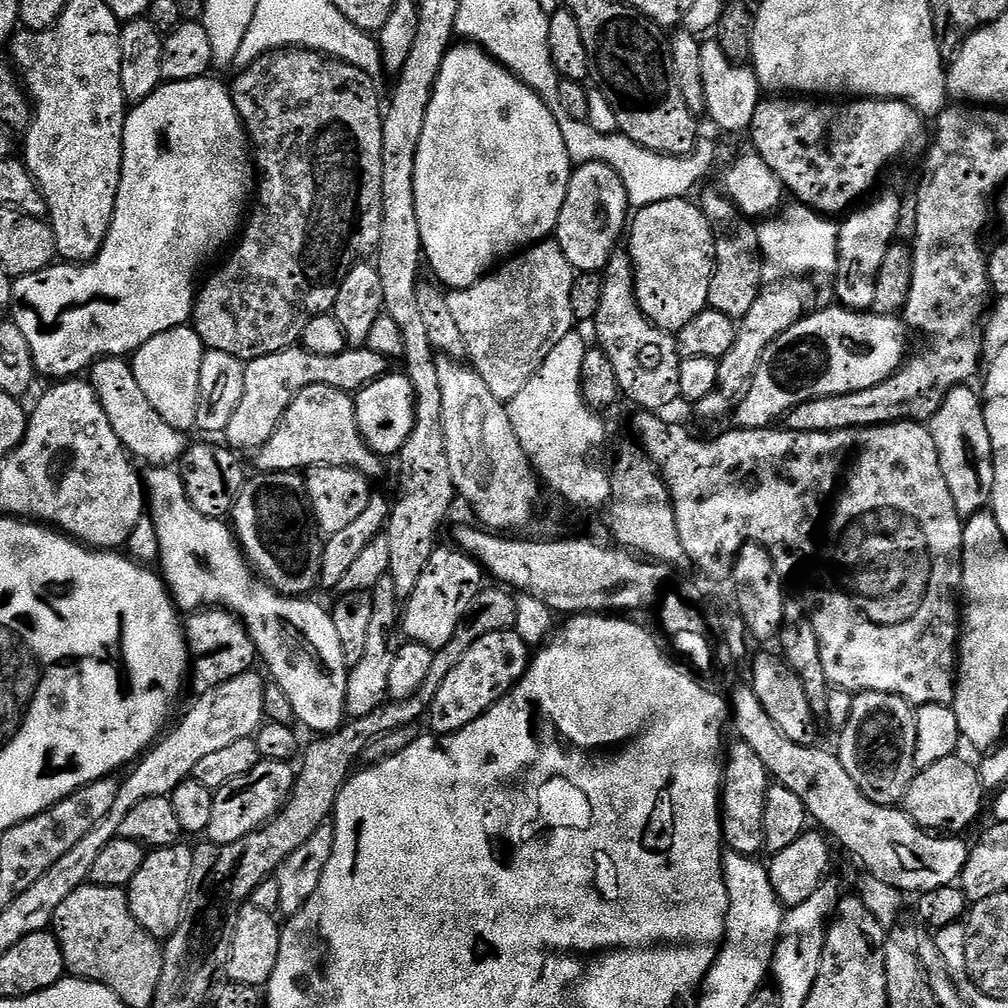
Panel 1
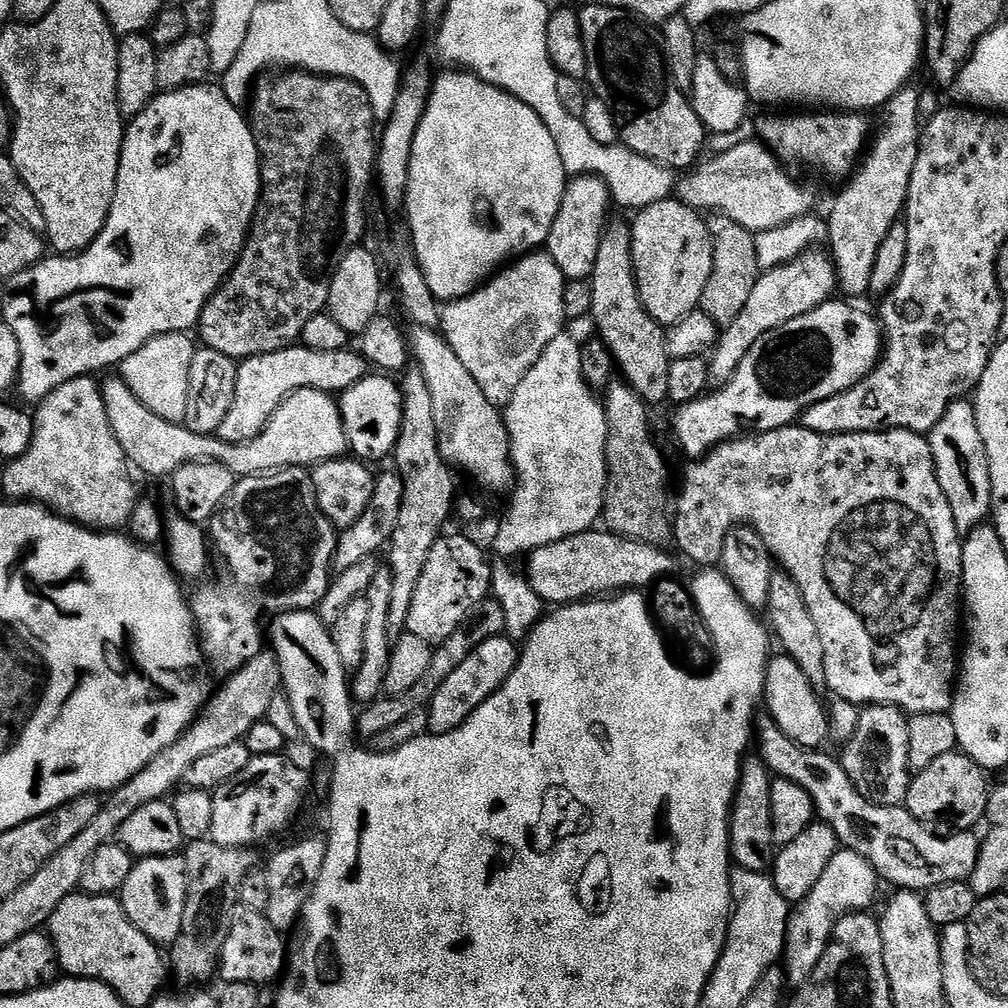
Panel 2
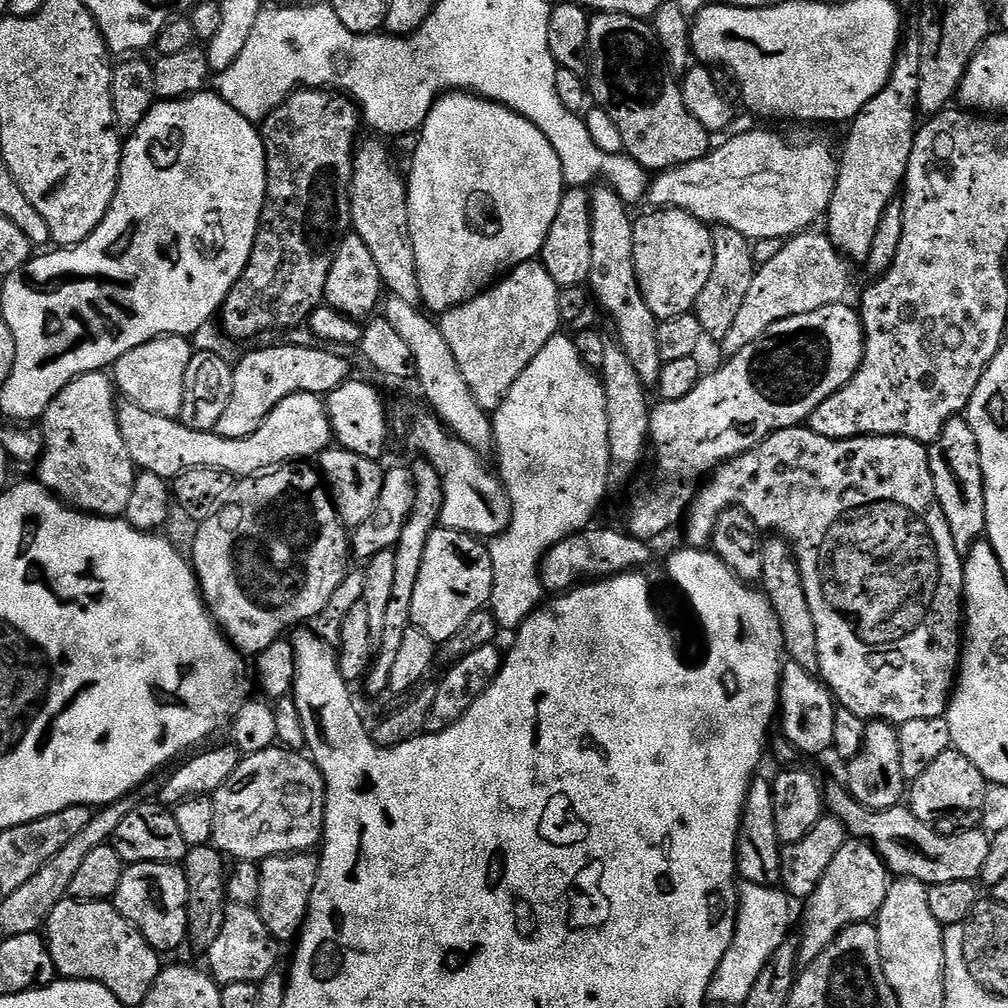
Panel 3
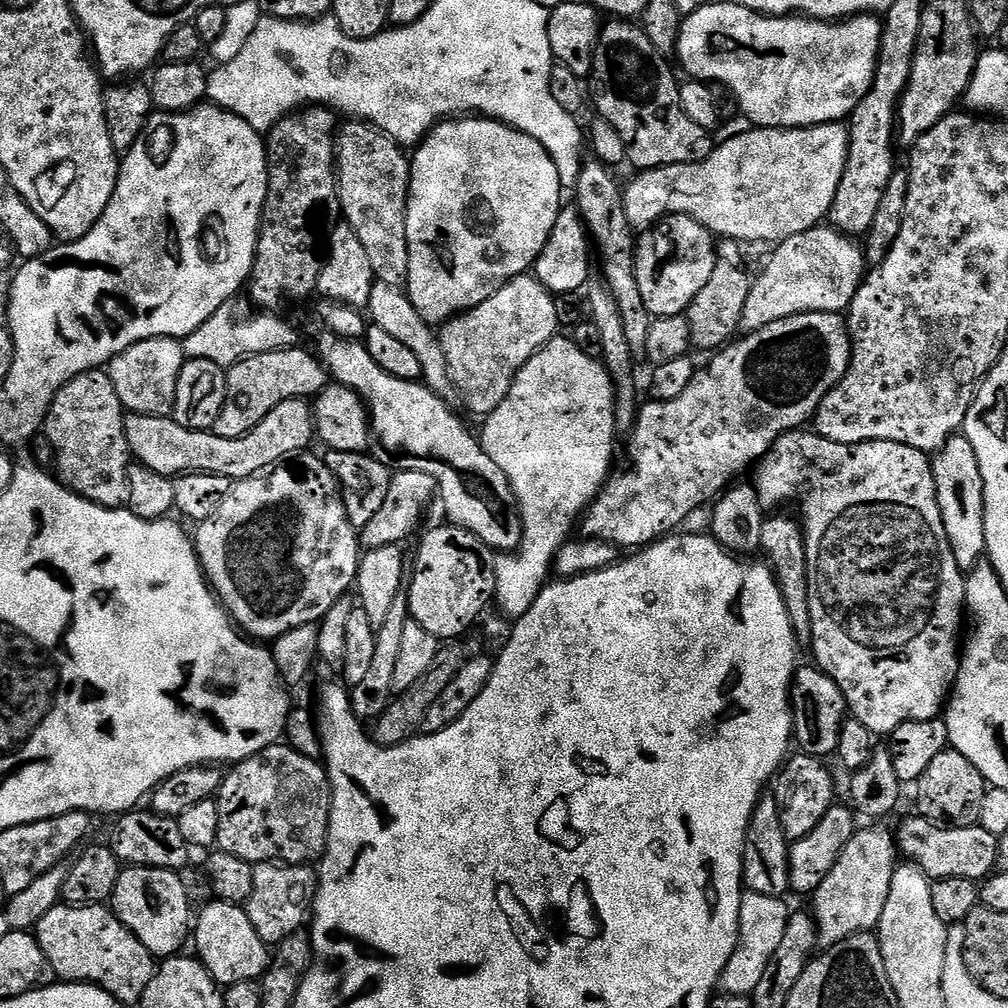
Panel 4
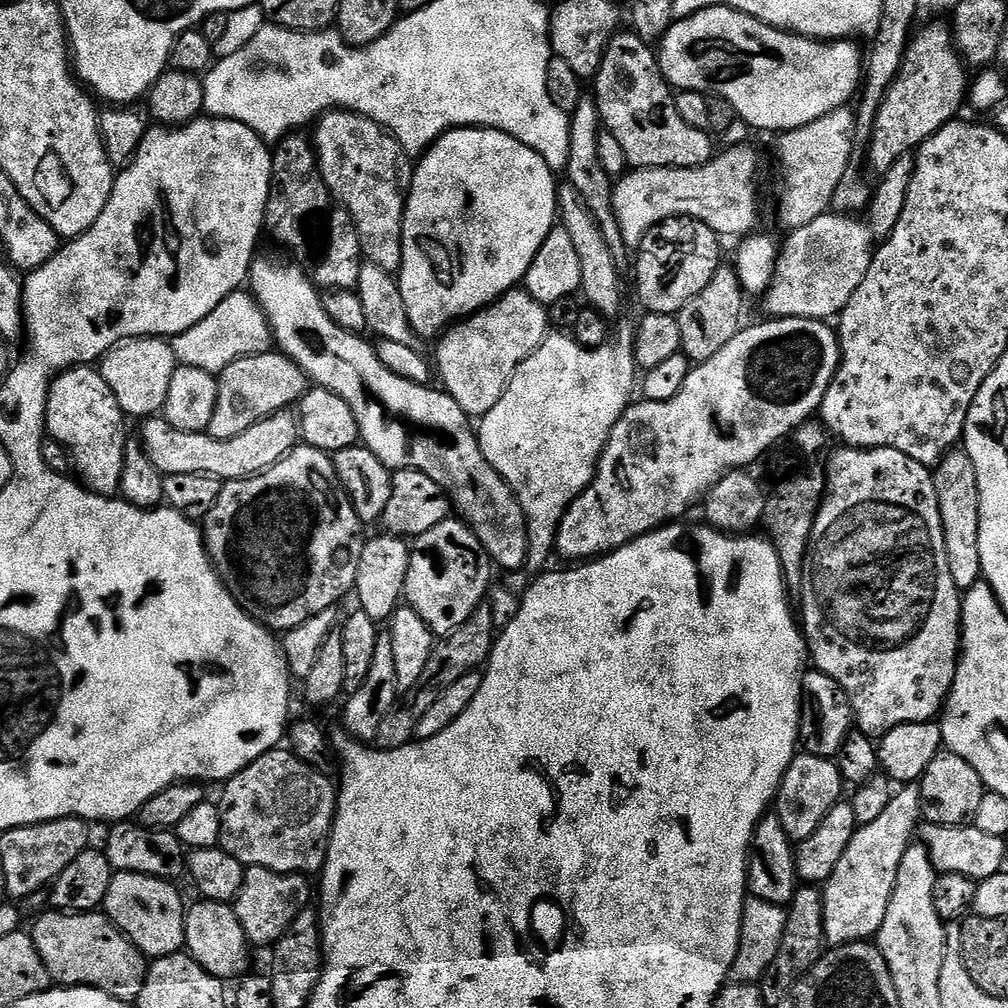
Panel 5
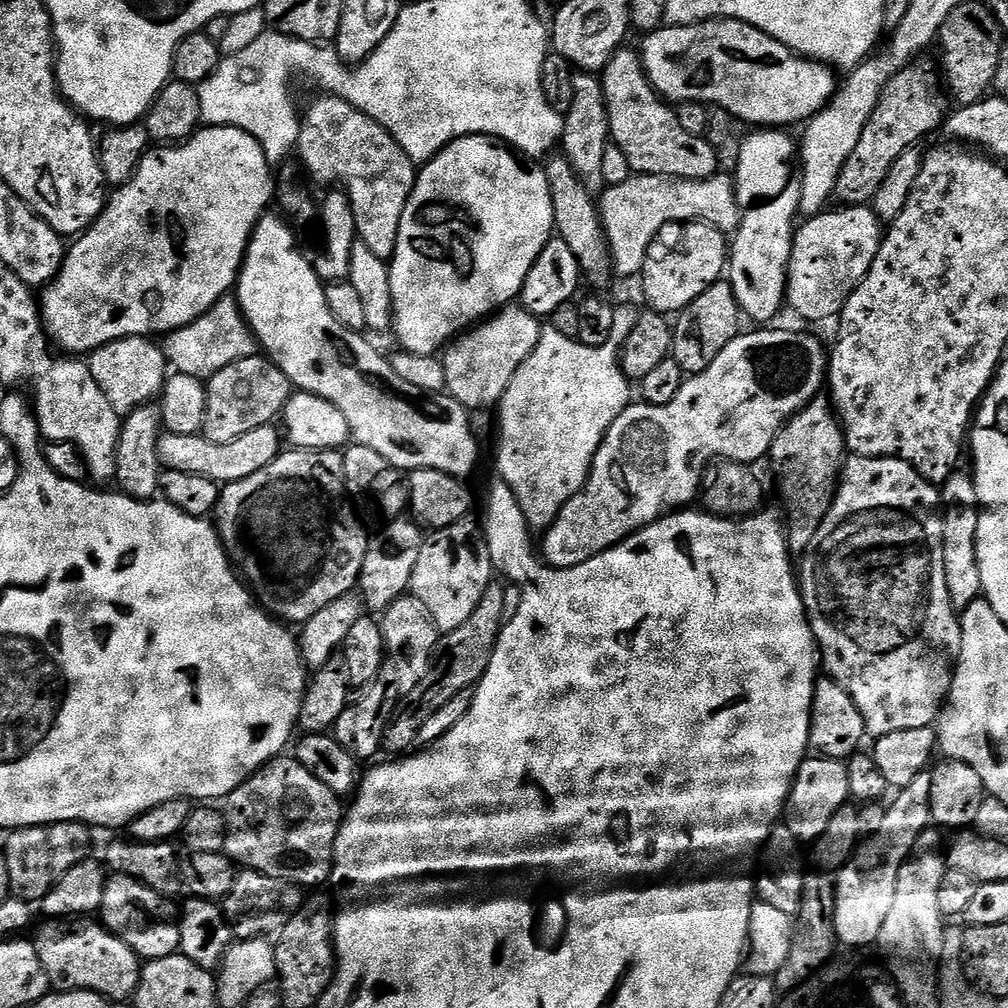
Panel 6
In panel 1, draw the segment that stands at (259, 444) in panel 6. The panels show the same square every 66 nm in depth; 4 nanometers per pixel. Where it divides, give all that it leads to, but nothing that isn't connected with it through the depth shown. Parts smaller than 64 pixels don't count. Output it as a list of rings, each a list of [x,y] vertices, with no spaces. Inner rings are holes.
[[[106,356],[97,360],[90,369],[90,383],[94,394],[98,394],[98,402],[102,402],[102,410],[106,410],[106,419],[114,434],[118,434],[118,442],[122,442],[129,457],[137,461],[140,459],[144,466],[153,468],[175,465],[183,457],[186,447],[185,433],[167,424],[162,414],[158,414],[158,410],[150,406],[150,401],[146,399],[146,394],[142,394],[138,378],[134,378],[134,370],[127,359]],[[311,384],[297,394],[290,402],[282,422],[278,422],[274,434],[270,434],[270,442],[255,453],[254,460],[261,473],[343,466],[369,478],[382,475],[385,464],[381,457],[368,449],[358,430],[355,399],[333,384]]]

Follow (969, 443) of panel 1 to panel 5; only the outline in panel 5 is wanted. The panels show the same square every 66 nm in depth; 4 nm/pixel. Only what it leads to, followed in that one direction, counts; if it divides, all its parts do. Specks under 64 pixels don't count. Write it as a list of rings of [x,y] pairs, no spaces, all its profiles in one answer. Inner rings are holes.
[[[953,450],[936,465],[934,479],[946,542],[946,558],[950,562],[950,575],[954,578],[957,588],[967,590],[970,586],[981,583],[984,574],[978,554],[978,530],[980,529],[978,474],[967,452]]]

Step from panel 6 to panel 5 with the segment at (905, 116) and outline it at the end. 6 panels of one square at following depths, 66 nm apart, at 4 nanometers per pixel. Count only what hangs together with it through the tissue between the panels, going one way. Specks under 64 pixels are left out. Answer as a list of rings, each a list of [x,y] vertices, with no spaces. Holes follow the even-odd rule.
[[[933,19],[913,35],[900,73],[880,103],[870,133],[872,145],[868,148],[868,160],[876,174],[890,170],[898,158],[915,153],[942,126],[957,119],[961,115],[960,107],[966,104],[970,92],[969,69],[956,47],[953,29],[942,21]]]

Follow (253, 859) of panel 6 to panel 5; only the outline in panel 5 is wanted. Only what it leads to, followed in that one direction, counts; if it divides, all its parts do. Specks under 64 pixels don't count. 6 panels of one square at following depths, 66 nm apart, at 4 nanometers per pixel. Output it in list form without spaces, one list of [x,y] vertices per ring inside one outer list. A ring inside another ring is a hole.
[[[277,746],[262,754],[262,758],[250,762],[223,785],[224,793],[218,799],[222,814],[219,847],[250,868],[262,866],[275,872],[319,873],[328,857],[332,824],[336,821],[338,788],[328,780],[331,779],[325,773],[306,766],[306,762],[299,760],[287,747]]]

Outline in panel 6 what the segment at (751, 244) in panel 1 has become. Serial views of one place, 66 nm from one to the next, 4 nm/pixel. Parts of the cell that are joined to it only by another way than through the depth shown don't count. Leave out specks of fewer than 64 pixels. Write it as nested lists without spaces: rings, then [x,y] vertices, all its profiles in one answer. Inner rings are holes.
[[[724,278],[715,280],[675,317],[671,359],[682,366],[685,374],[705,372],[710,362],[714,362],[714,358],[718,358],[718,354],[722,354],[722,350],[730,346],[732,339],[741,335],[740,320],[742,321],[740,303],[731,284]]]

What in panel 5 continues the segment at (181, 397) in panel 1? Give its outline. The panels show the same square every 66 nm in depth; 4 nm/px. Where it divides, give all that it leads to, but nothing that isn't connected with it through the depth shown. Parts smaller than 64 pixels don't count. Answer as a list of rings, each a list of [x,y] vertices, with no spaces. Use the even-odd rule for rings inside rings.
[[[141,338],[126,340],[111,348],[99,361],[98,370],[102,378],[106,378],[106,386],[114,390],[114,398],[118,398],[118,406],[124,411],[125,417],[147,418],[163,413],[170,378],[174,378],[177,366],[174,350],[167,339]]]

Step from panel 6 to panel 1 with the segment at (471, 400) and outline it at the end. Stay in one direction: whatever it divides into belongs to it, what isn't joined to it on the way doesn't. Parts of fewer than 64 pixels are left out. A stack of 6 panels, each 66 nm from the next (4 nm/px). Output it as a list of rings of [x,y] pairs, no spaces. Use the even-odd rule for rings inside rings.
[[[549,238],[513,255],[474,286],[447,293],[450,314],[464,335],[467,359],[494,398],[512,400],[546,362],[546,354],[573,332],[570,290],[576,275],[560,245]]]

